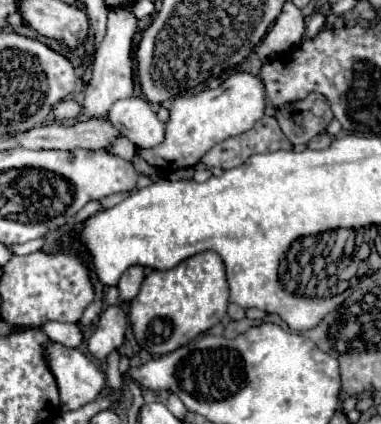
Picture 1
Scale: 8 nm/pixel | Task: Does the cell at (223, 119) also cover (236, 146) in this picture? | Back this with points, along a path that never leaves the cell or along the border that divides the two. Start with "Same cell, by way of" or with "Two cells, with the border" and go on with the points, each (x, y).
Two cells, with the border (199, 165), (201, 157), (215, 145), (231, 137), (238, 137), (246, 133), (252, 129), (252, 126), (255, 126), (257, 121), (260, 121), (265, 116)

